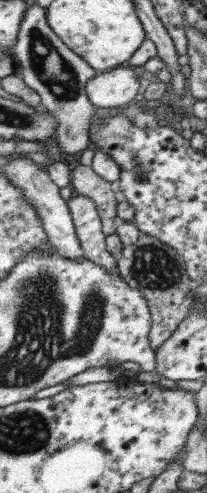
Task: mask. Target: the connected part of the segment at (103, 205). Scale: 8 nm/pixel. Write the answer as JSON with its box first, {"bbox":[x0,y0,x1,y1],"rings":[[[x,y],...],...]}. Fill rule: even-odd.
{"bbox":[70,166,118,237],"rings":[[[73,166],[73,177],[70,184],[74,194],[90,197],[101,213],[103,231],[109,237],[117,232],[118,202],[117,193],[112,190],[111,182],[102,178],[92,166]]]}

